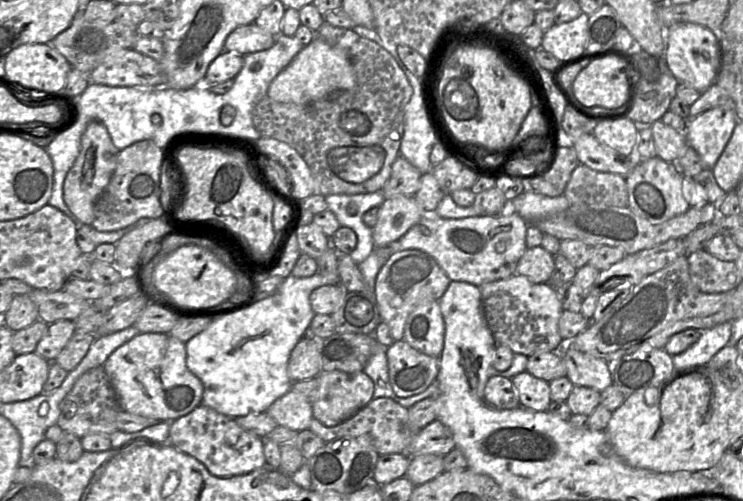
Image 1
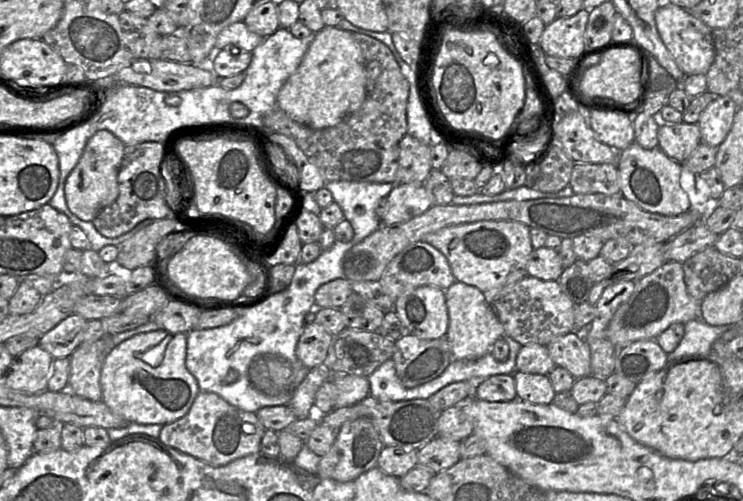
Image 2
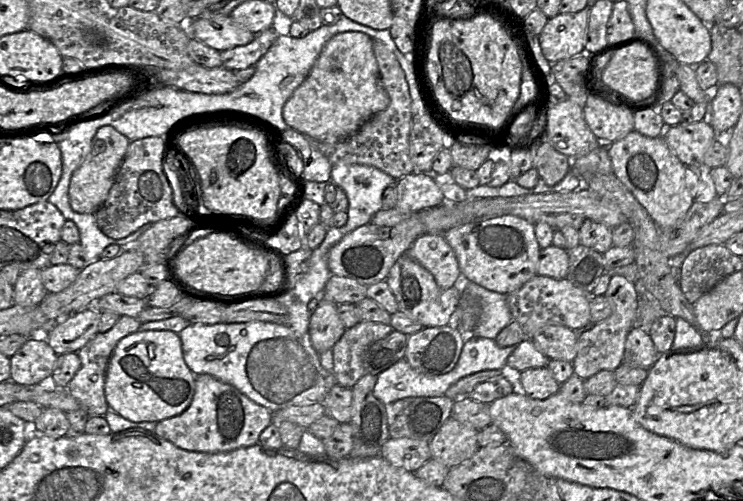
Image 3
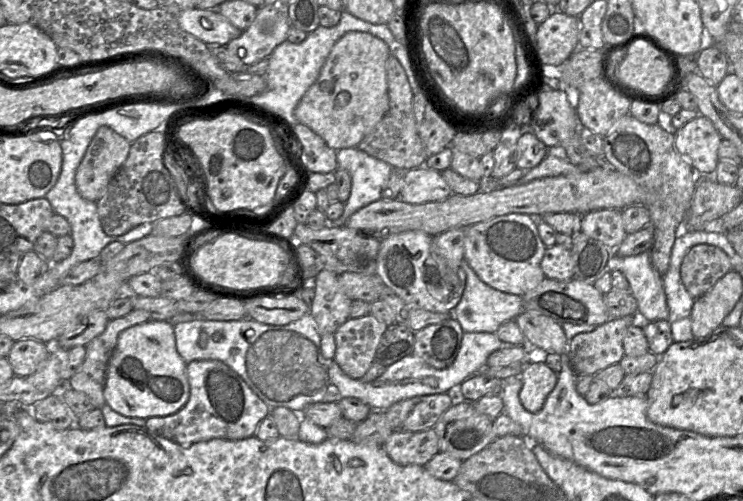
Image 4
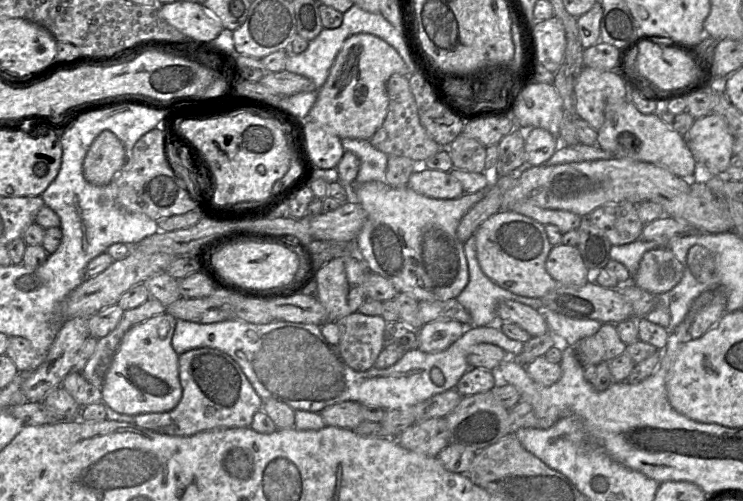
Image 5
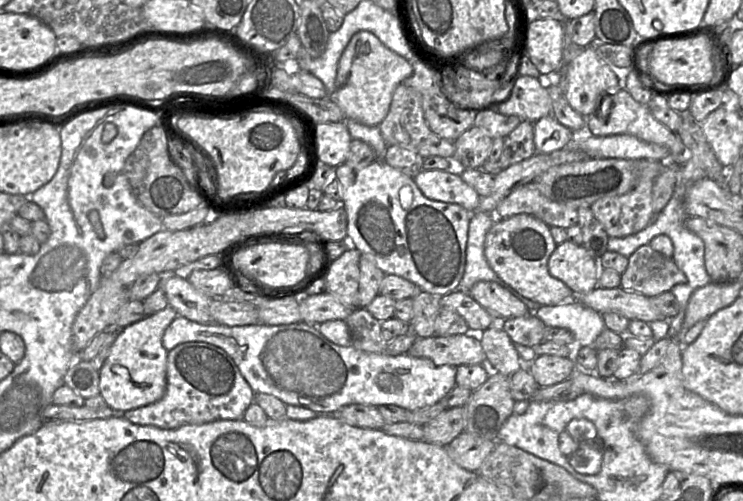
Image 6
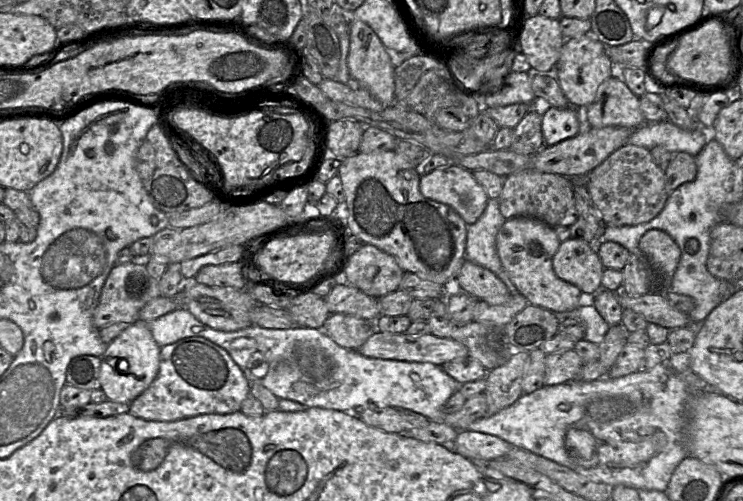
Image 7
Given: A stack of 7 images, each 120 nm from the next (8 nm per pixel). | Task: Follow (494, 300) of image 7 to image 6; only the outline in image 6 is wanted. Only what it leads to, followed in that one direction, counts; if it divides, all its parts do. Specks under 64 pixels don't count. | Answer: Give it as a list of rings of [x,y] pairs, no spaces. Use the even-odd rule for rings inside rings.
[[[494,281],[475,283],[469,294],[496,318],[507,319],[530,313],[528,307],[521,300]]]

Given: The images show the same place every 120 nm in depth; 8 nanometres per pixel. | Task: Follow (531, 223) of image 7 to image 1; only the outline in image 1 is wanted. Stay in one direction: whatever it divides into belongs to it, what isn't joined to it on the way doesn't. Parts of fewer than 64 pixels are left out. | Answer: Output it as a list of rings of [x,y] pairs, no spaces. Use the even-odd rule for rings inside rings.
[[[424,212],[420,221],[393,246],[394,252],[418,249],[431,255],[451,281],[481,286],[502,280],[516,273],[517,264],[527,250],[529,224],[517,213],[463,219],[441,218],[434,212]]]

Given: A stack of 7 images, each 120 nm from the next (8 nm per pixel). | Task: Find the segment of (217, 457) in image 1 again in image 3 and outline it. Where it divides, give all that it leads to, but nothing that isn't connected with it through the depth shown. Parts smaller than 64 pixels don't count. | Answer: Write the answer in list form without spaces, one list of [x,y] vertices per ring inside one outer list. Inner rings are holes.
[[[209,374],[195,375],[195,393],[188,408],[181,414],[157,422],[154,433],[175,446],[188,451],[227,453],[258,443],[261,432],[273,422],[273,413],[250,400],[230,384]]]

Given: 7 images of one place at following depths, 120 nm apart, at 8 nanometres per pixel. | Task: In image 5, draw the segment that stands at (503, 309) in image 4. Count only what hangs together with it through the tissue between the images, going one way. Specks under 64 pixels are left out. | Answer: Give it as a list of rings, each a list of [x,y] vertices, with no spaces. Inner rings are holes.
[[[474,234],[464,243],[464,252],[468,264],[469,281],[456,299],[470,313],[472,326],[497,323],[496,306],[506,299],[543,310],[540,298],[524,297],[512,293],[483,273],[477,259]]]

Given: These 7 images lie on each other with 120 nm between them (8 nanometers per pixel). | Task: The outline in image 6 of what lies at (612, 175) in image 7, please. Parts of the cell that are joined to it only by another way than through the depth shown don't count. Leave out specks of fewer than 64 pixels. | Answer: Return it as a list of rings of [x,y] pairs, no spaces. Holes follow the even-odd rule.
[[[646,158],[632,159],[638,171],[638,182],[629,192],[612,197],[603,197],[596,200],[591,210],[598,221],[603,225],[609,237],[625,237],[635,234],[648,226],[655,217],[652,203],[652,190],[657,177],[664,169],[664,164],[657,160]]]

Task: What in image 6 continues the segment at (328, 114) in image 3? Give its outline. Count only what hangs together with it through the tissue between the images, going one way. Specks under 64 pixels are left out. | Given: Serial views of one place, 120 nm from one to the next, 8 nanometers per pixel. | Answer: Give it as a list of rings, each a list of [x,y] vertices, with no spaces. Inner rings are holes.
[[[359,31],[352,36],[339,60],[333,101],[341,108],[346,119],[367,126],[379,126],[389,113],[395,89],[412,74],[413,67],[408,60],[386,47],[373,33]]]

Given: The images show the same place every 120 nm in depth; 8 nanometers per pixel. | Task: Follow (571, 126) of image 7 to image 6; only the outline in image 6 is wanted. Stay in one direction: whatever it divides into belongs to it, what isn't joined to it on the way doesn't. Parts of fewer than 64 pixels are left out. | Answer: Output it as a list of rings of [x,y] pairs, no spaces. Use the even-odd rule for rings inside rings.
[[[553,114],[534,123],[535,154],[550,154],[563,149],[572,139],[573,131],[562,125]]]

